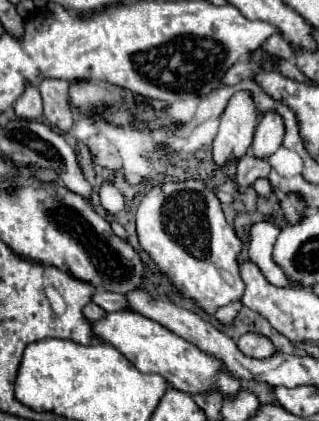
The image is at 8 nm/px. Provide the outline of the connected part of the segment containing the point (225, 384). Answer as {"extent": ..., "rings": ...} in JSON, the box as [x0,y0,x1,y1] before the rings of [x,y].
{"extent":[94,310,242,398],"rings":[[[130,310],[112,312],[106,318],[94,322],[94,334],[110,342],[116,350],[120,350],[140,372],[156,372],[166,378],[166,382],[190,396],[200,392],[216,390],[222,396],[236,398],[242,390],[240,378],[236,378],[232,372],[226,370],[224,362],[220,362],[216,356],[202,352],[192,342],[176,336],[168,328],[160,326],[158,322]]]}

